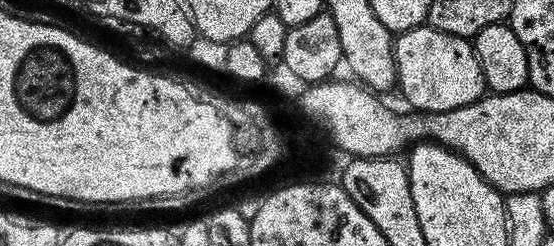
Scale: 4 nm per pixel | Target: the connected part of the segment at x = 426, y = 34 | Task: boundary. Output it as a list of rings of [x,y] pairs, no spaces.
[[[422,24],[414,30],[398,33],[393,50],[397,65],[396,85],[414,111],[447,112],[451,108],[463,108],[463,104],[471,104],[486,93],[483,68],[479,68],[470,39],[451,36]]]

